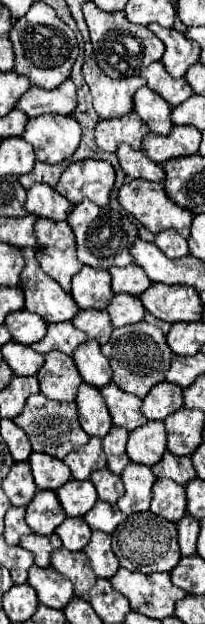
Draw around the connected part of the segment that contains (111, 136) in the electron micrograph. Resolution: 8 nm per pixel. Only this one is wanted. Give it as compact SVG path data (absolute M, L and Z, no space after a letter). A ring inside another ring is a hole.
M128 113L120 119L98 121L96 143L100 149L110 153L114 153L120 143L128 143L134 149L142 149L142 141L148 133L148 125L136 113Z

